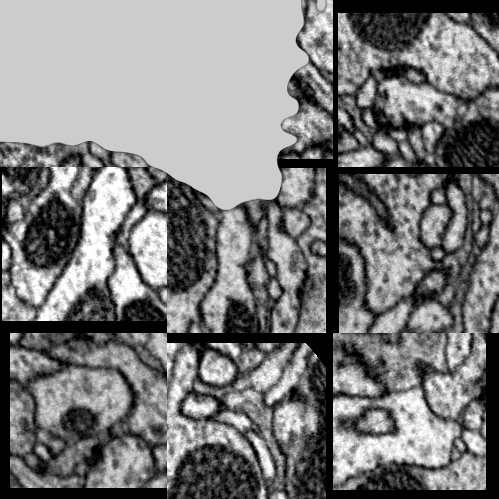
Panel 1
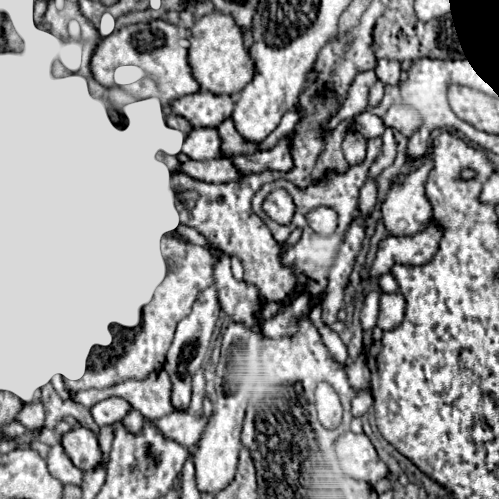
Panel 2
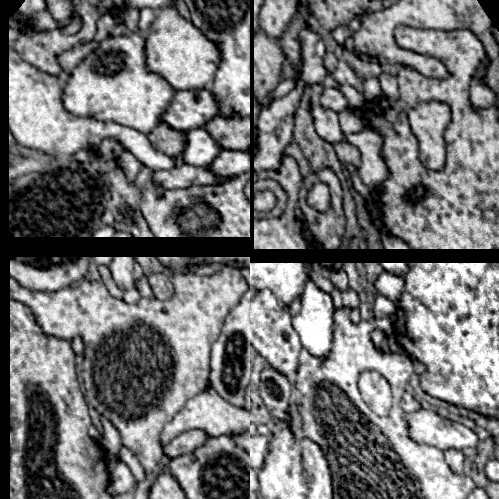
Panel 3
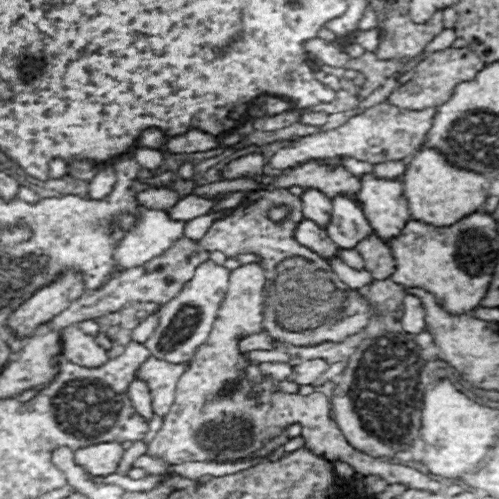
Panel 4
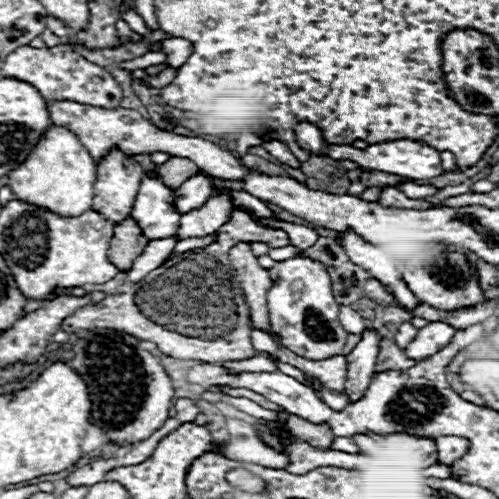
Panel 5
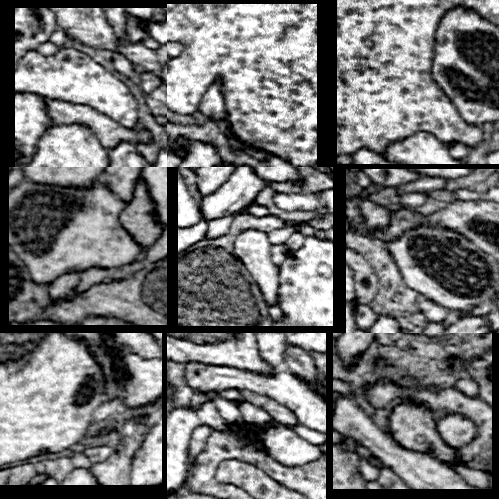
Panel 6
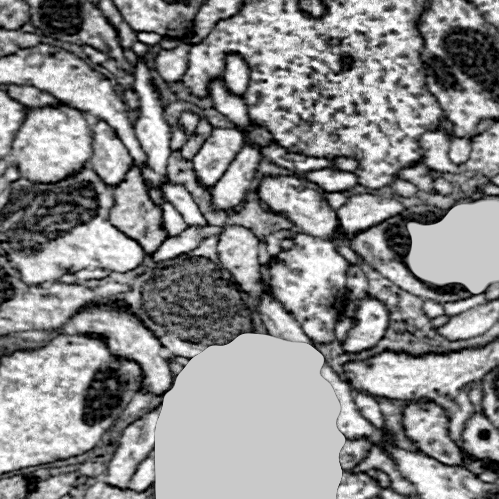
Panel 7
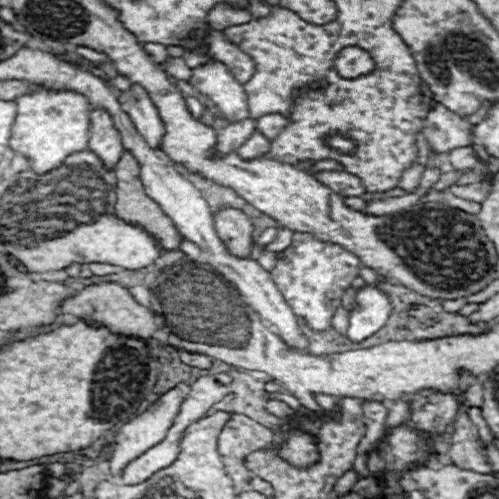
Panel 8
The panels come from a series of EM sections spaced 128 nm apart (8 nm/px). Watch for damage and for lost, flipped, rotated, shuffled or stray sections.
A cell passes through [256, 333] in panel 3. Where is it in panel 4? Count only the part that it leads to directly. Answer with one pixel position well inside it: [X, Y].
[159, 279]

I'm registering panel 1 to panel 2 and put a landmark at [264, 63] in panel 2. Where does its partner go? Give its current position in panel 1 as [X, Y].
[106, 257]

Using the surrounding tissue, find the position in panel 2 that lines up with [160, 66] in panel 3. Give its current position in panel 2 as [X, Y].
[206, 58]

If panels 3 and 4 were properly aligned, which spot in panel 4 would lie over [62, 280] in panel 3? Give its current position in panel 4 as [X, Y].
[345, 423]

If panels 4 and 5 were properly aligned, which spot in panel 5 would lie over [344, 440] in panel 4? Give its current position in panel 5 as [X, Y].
[154, 440]

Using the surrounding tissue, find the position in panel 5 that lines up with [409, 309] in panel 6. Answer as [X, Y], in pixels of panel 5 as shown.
[396, 306]

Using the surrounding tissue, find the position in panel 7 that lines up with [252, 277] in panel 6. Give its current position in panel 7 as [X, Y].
[241, 284]

